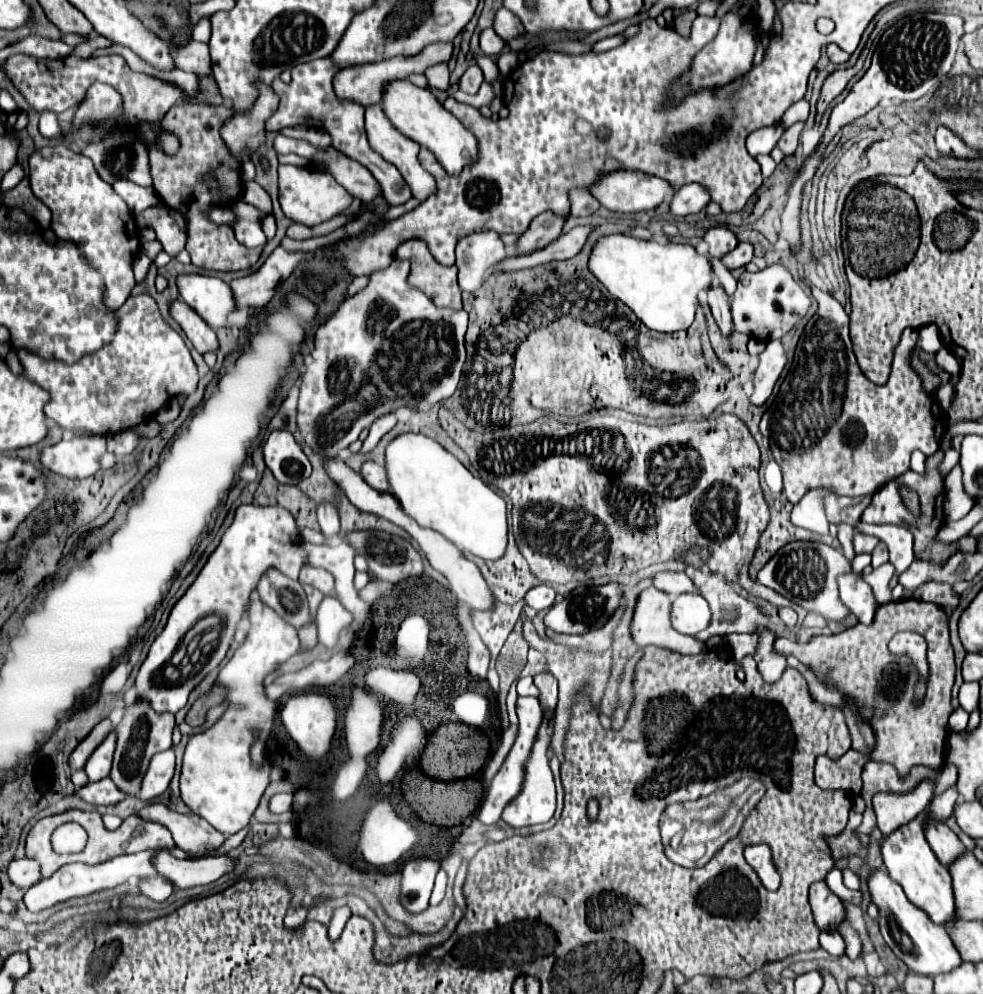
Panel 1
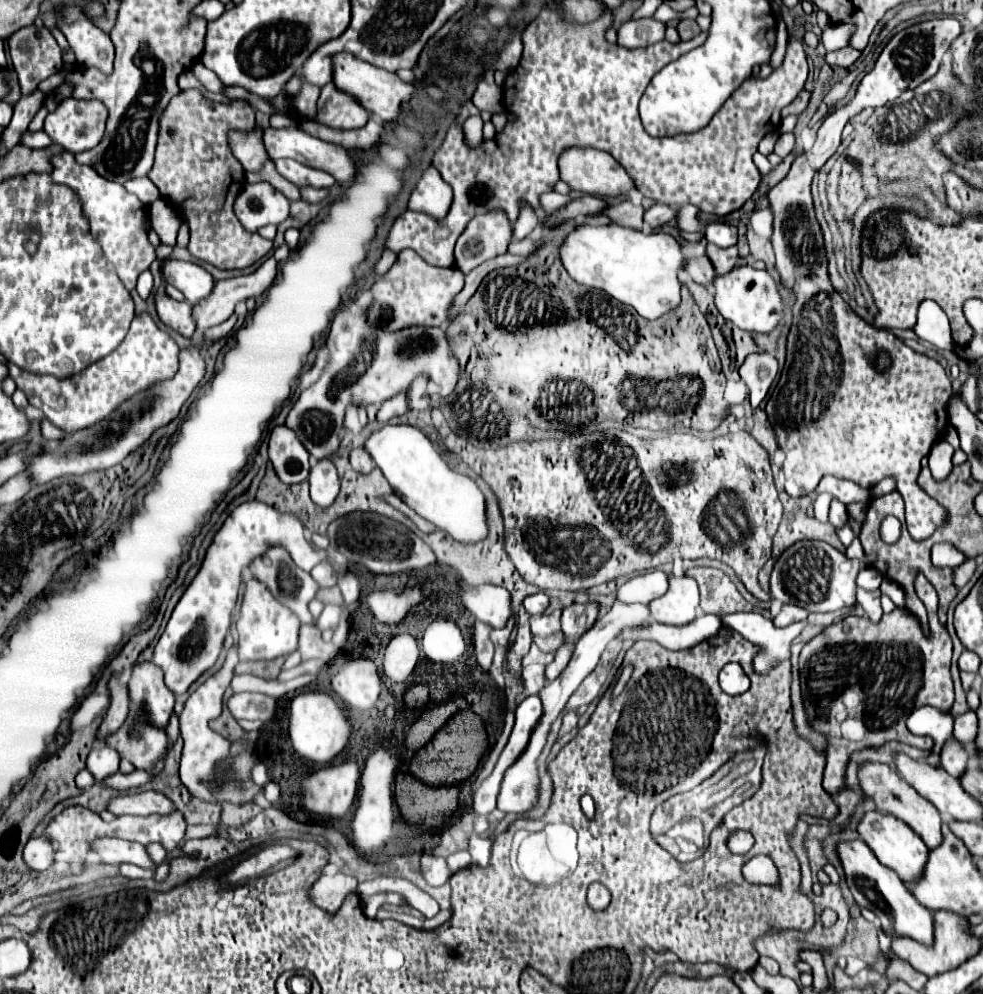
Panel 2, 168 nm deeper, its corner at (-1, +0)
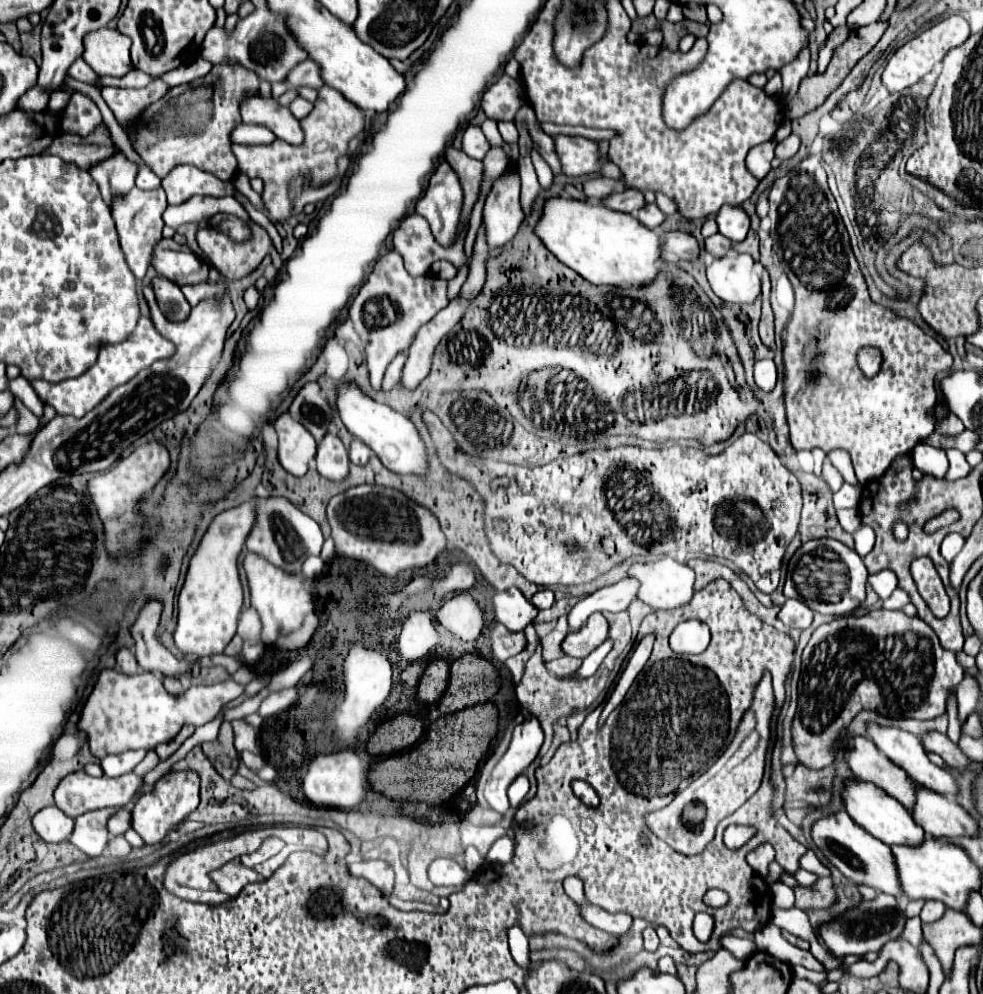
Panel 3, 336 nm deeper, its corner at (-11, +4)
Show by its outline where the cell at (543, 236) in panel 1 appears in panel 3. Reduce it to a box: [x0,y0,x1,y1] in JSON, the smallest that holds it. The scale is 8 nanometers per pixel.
[603,190,645,212]

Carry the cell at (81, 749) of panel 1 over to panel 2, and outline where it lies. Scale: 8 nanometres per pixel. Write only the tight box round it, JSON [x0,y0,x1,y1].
[97,674,129,738]

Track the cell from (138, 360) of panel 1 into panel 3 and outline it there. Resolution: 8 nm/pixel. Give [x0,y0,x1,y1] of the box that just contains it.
[31,316,175,418]

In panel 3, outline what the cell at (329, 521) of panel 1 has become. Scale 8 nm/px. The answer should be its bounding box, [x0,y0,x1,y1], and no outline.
[317,434,349,482]

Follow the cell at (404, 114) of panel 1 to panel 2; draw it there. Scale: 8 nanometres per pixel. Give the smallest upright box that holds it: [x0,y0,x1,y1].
[333,54,415,122]

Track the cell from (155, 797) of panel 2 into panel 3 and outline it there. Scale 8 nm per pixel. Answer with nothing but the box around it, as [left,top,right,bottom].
[55,770,155,818]

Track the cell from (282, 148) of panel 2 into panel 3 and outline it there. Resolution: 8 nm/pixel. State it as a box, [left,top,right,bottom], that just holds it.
[243,96,305,146]

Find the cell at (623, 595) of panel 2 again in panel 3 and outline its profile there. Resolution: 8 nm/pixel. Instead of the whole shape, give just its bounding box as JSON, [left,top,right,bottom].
[569,578,639,630]

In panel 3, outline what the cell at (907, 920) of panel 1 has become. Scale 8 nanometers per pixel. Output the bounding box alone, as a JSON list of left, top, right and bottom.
[813,810,903,898]

